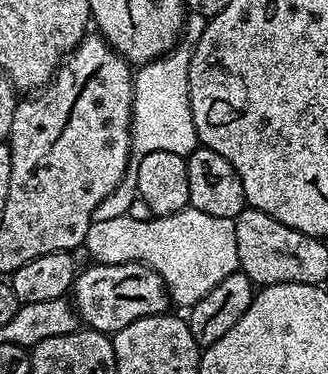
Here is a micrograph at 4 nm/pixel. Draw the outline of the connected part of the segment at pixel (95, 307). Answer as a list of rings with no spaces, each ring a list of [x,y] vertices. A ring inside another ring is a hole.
[[[96,262],[82,267],[77,273],[77,279],[71,289],[71,303],[77,310],[80,323],[87,328],[94,328],[96,332],[112,334],[123,330],[123,326],[131,326],[139,318],[159,316],[168,313],[171,308],[169,290],[166,288],[163,278],[155,270],[151,270],[146,264],[127,262],[126,264],[98,264]]]

